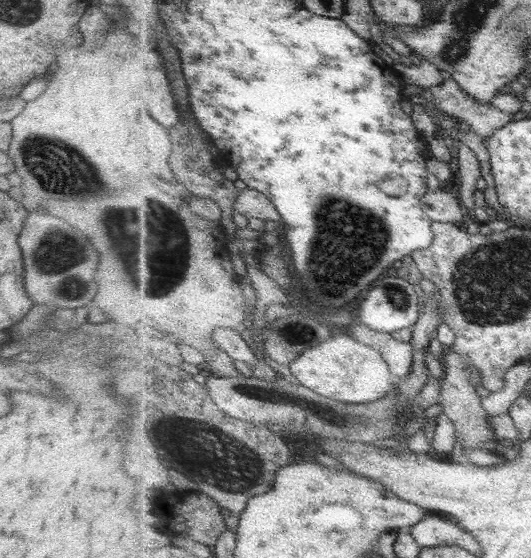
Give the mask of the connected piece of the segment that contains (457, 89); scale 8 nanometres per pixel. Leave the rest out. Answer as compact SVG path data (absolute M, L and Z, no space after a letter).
M445 79L442 83L429 88L434 95L433 101L437 104L439 110L446 116L463 122L468 122L470 128L474 130L476 134L482 137L483 143L486 145L487 140L493 136L493 132L497 132L499 128L505 128L507 124L513 122L515 116L513 114L504 112L499 108L496 108L493 104L483 104L479 100L475 100L475 96L467 94L461 84L455 79Z

